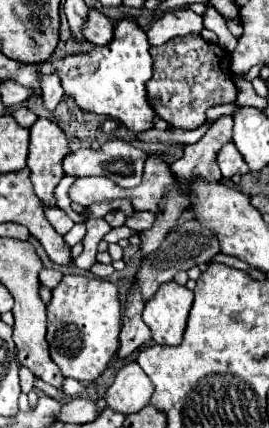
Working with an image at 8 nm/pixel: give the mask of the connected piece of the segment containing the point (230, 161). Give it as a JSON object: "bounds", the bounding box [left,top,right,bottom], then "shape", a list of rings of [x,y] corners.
{"bounds":[218,143,250,179],"shape":[[[228,143],[226,149],[220,151],[220,155],[218,155],[218,165],[220,165],[222,175],[224,175],[226,179],[230,179],[232,175],[244,175],[244,173],[250,171],[248,165],[246,165],[246,161],[242,159],[242,155],[238,153],[238,149],[236,149],[232,143]]]}

